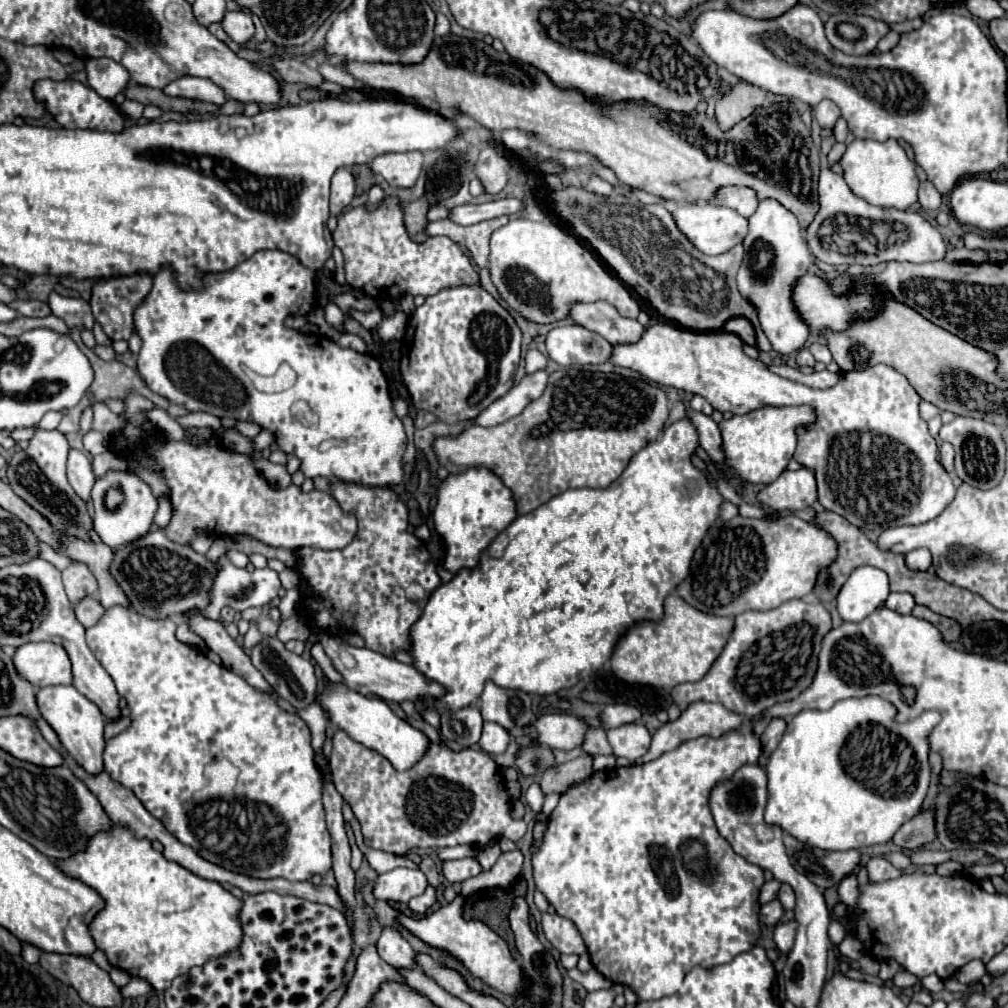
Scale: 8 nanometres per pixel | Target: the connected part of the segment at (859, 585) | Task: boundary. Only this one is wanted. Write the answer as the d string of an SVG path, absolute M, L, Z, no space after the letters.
M859 566L851 572L837 596L837 610L847 622L861 622L879 608L889 594L889 576L875 566Z

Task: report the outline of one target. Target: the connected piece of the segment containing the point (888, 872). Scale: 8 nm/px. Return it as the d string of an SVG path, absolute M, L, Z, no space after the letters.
M871 858L867 864L865 864L867 872L869 872L869 882L883 882L883 880L889 880L889 878L897 878L905 872L897 870L889 860L885 858Z

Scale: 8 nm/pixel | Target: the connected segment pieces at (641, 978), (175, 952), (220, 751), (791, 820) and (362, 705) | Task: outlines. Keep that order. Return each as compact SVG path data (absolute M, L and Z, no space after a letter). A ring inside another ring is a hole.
M731 732L731 734L723 734L723 738L703 736L703 738L687 740L681 746L677 746L675 750L665 752L661 758L657 758L653 762L591 774L585 782L575 784L565 794L561 794L561 800L549 818L541 850L537 854L533 854L535 884L545 894L547 902L555 908L555 912L559 916L571 920L577 926L577 930L581 932L581 936L585 940L585 946L587 946L587 952L589 952L589 958L591 958L591 964L595 966L595 970L601 972L613 984L623 984L623 986L631 988L639 996L639 1000L659 1000L663 996L675 994L679 990L679 986L683 984L683 978L689 970L693 970L695 966L703 966L703 968L711 970L715 966L727 964L735 956L749 952L761 936L759 892L761 892L761 886L765 884L763 868L747 862L743 856L733 852L729 842L725 838L721 838L721 834L717 832L715 822L711 818L711 810L707 806L707 794L709 794L711 786L715 786L715 782L729 778L743 764L755 764L761 758L761 754L763 754L761 738L755 736L753 732L747 732L747 734Z
M113 826L111 832L97 834L95 838L91 838L87 852L57 864L69 876L97 890L107 902L105 910L101 910L89 926L97 948L107 954L109 962L115 968L121 968L131 976L147 980L159 992L167 990L177 976L187 974L191 968L203 966L209 960L223 958L229 952L241 948L243 900L227 892L219 882L199 878L177 862L165 860L161 852L155 852L151 848L149 840L137 840L127 828Z
M111 606L107 608L107 612L103 614L103 618L97 622L97 626L87 628L87 646L91 648L91 652L95 654L95 658L101 662L101 666L107 670L107 674L113 678L117 692L127 700L129 708L131 708L131 718L133 724L131 728L127 728L125 732L117 734L115 738L107 740L107 748L103 754L105 760L105 772L111 774L111 778L115 778L115 782L123 784L125 788L133 790L135 796L143 802L143 806L157 818L163 822L163 826L183 844L191 846L199 856L203 856L205 860L237 872L237 874L245 874L245 876L253 876L253 878L285 878L291 882L303 882L309 880L313 874L325 876L331 870L331 834L327 830L325 824L325 810L323 810L323 786L325 780L315 764L315 752L311 748L311 734L307 724L291 712L285 712L283 708L279 708L275 704L275 700L261 692L255 690L253 686L249 686L241 676L237 676L235 672L231 672L225 666L219 666L215 662L211 662L205 654L201 654L199 650L179 642L175 638L175 622L171 618L167 620L153 620L153 618L145 618L141 614L137 614L135 610L123 610L123 606ZM219 758L229 758L235 766L239 766L239 782L235 786L235 794L229 798L229 808L211 808L213 804L209 800L193 800L195 790L201 790L203 786L203 778L205 778L205 766L213 760Z
M883 698L839 700L825 712L801 710L789 720L777 750L765 764L769 776L765 822L821 850L851 850L889 842L893 834L921 810L931 784L927 732L941 720L941 714L935 710L923 712L903 724L895 722L893 716L895 708Z
M331 684L327 690L323 690L323 694L317 700L329 712L331 724L335 728L345 730L355 742L385 756L395 770L409 770L429 752L429 746L431 746L429 736L413 728L405 720L397 718L387 706L387 702L383 702L381 698L367 698L359 692L349 690L345 684Z

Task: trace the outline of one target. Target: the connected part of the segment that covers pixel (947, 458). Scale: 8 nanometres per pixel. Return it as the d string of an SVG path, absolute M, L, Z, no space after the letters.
M943 442L943 446L941 446L939 452L941 452L941 460L939 460L941 466L943 466L949 474L953 474L953 472L955 472L955 468L953 468L953 446Z

